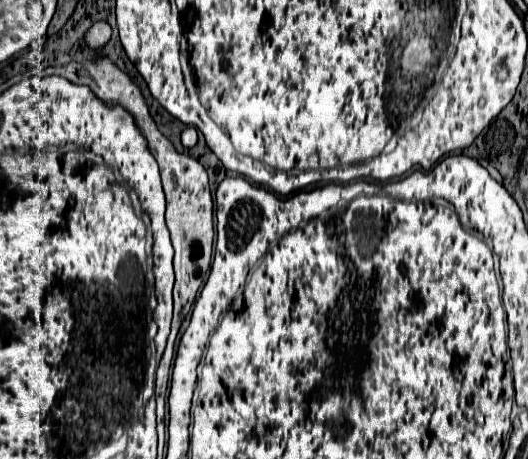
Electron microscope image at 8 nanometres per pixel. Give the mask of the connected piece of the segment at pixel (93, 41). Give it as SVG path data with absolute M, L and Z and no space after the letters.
M105 22L93 24L93 28L91 28L91 30L87 32L87 36L85 36L85 40L87 40L87 44L89 44L91 48L103 46L109 38L111 38L111 28L109 28L109 24L105 24Z

